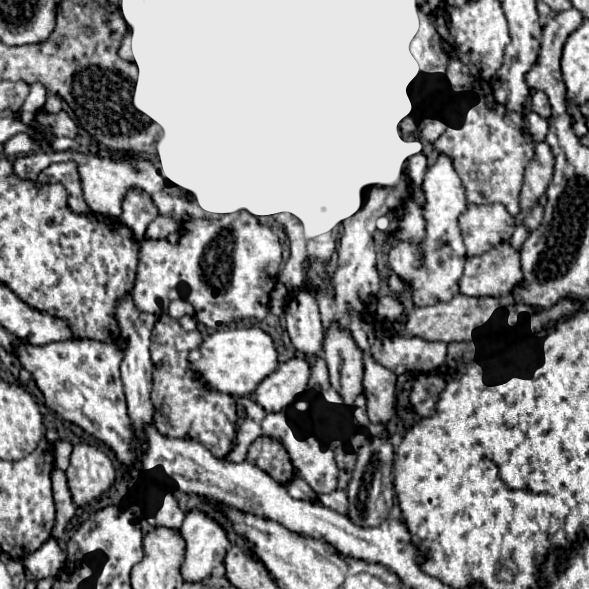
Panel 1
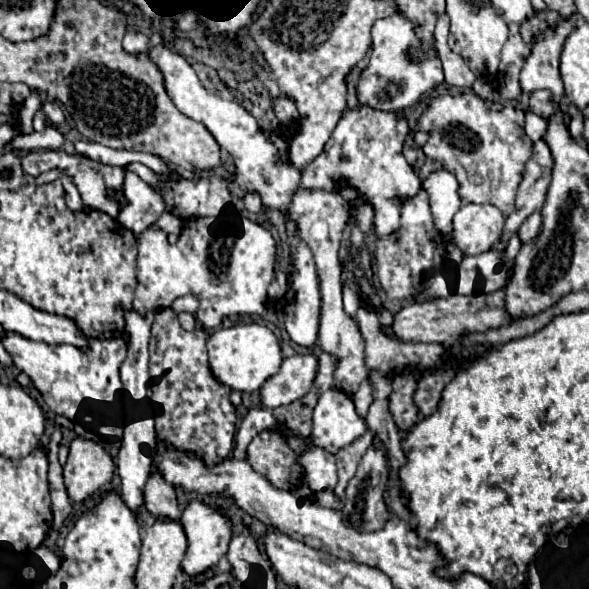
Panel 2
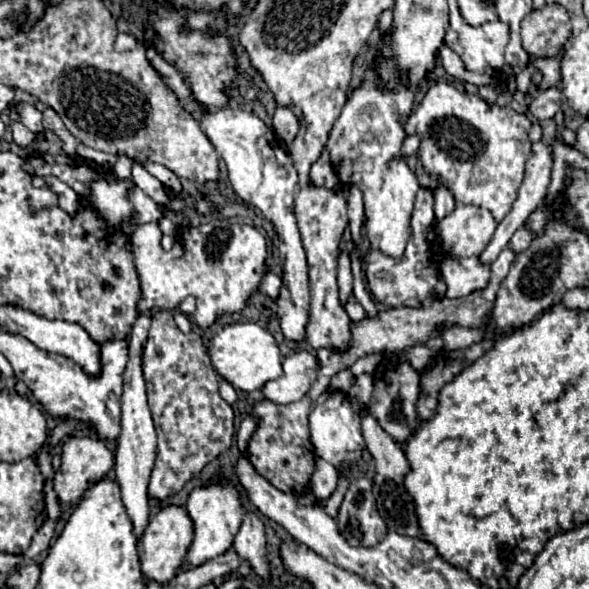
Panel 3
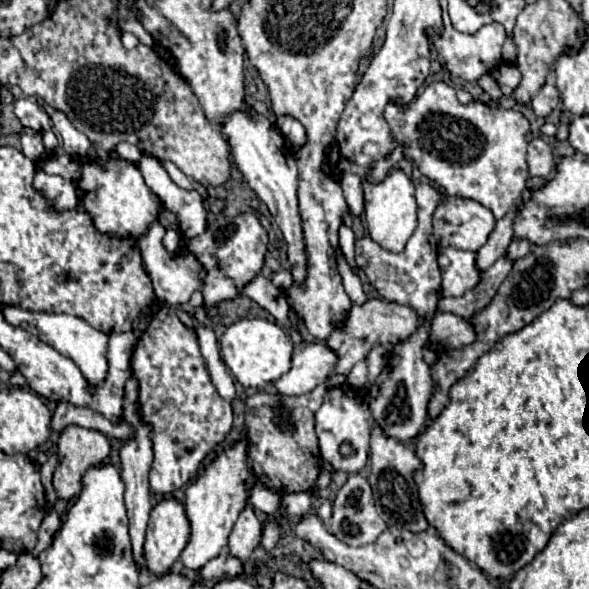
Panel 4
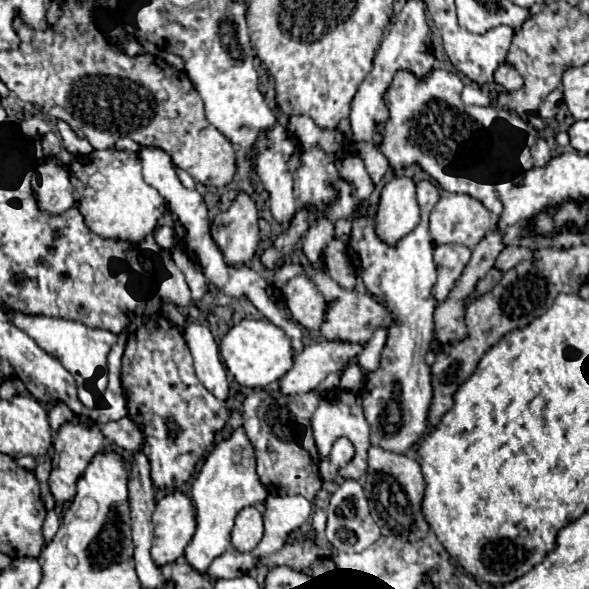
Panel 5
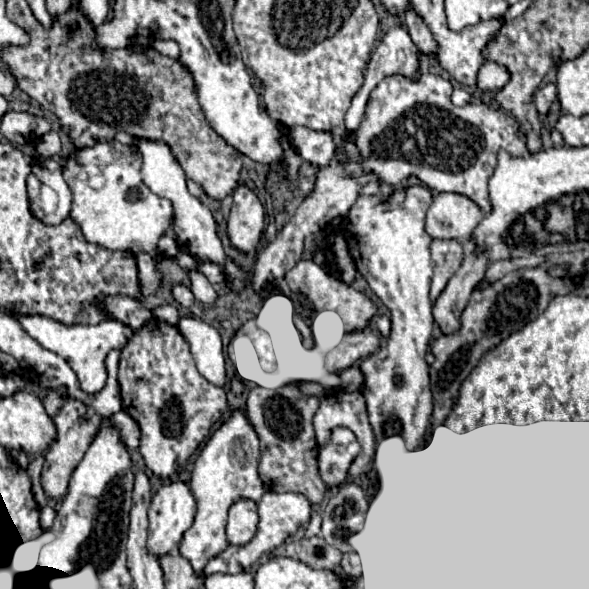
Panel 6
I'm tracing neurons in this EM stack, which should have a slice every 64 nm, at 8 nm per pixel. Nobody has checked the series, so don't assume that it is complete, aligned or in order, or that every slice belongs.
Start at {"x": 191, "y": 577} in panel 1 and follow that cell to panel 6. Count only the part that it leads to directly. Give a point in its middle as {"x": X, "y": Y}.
{"x": 226, "y": 471}

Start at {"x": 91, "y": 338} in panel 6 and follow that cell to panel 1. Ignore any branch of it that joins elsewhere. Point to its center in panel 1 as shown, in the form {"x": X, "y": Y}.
{"x": 39, "y": 329}

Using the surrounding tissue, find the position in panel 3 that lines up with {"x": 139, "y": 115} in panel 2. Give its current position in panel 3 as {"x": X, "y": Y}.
{"x": 133, "y": 119}

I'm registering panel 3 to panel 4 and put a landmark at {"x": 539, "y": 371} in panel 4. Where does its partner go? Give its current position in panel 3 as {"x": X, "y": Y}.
{"x": 537, "y": 369}

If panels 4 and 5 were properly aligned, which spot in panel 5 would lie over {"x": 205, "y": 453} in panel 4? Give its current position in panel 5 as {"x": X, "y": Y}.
{"x": 206, "y": 456}

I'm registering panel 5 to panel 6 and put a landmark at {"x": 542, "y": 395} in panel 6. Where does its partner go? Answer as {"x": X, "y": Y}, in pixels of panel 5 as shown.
{"x": 544, "y": 398}

